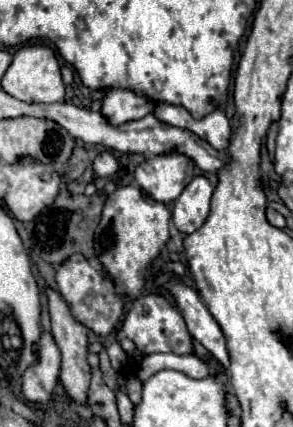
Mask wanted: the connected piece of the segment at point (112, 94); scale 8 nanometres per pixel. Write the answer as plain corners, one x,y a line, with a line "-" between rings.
115,88
107,90
103,98
103,110
101,114
111,122
111,124
123,124
129,120
139,120
155,110
155,102
149,100
147,96
135,94
127,88

